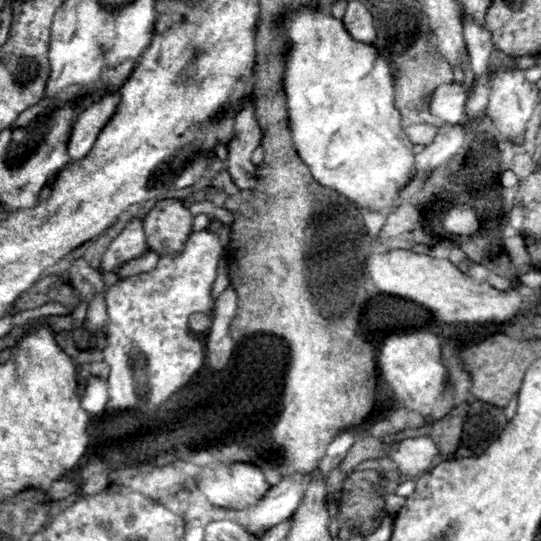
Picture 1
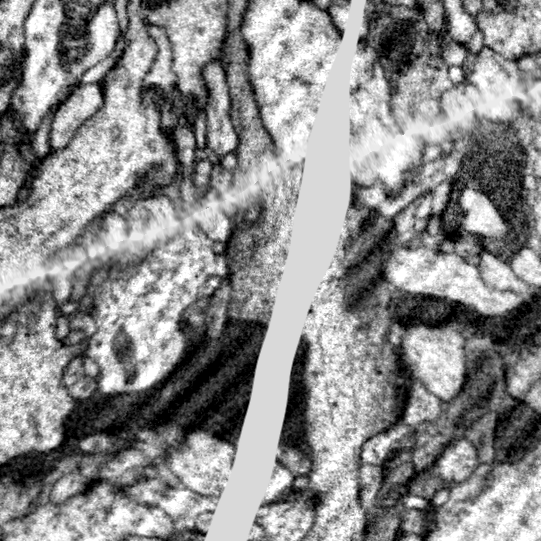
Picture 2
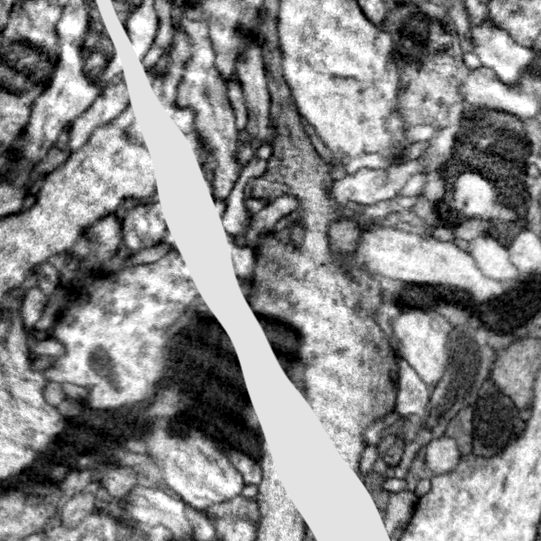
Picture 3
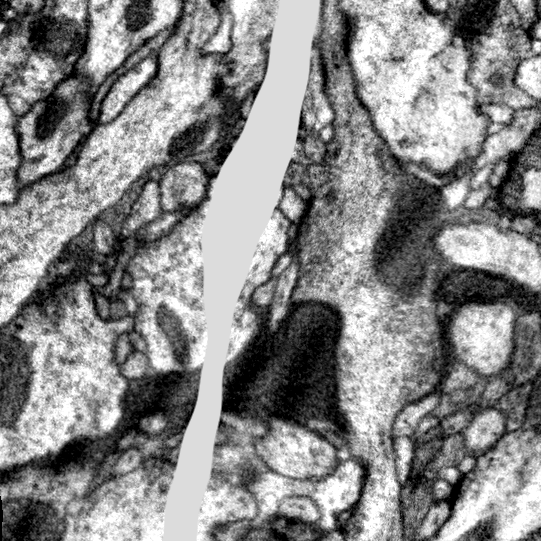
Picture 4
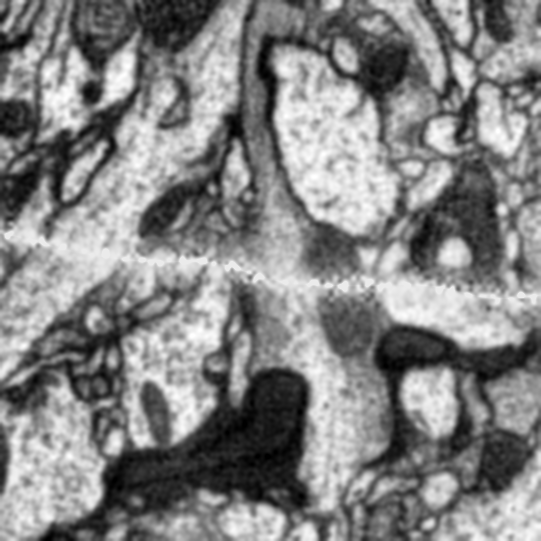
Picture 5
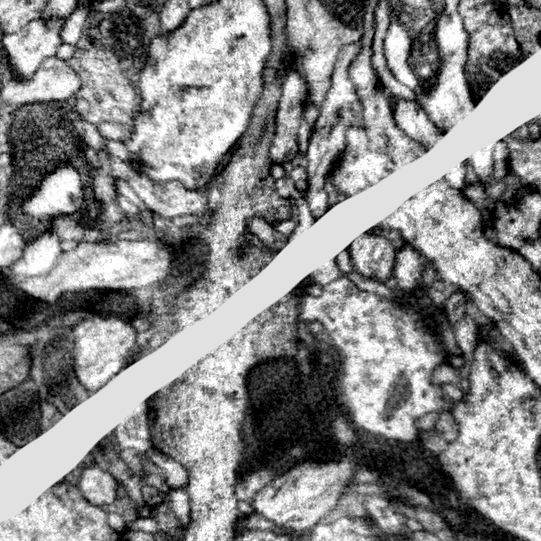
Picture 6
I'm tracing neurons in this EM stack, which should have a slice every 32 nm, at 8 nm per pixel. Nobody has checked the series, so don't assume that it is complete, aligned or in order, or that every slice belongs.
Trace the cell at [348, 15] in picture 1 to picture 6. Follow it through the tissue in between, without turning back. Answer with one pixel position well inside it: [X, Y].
[174, 11]

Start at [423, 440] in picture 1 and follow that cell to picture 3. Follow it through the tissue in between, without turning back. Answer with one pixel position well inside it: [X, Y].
[442, 457]

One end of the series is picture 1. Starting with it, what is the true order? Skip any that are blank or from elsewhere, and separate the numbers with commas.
1, 5, 4, 2, 6, 3

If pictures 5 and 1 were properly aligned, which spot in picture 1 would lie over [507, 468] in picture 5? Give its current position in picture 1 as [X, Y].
[486, 437]

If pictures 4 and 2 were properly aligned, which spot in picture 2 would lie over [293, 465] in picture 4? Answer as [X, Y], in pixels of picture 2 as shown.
[211, 483]

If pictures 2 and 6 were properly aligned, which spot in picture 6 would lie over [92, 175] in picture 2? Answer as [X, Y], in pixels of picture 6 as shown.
[425, 215]

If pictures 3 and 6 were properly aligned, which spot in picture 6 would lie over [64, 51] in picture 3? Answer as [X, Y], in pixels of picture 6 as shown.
[457, 63]

